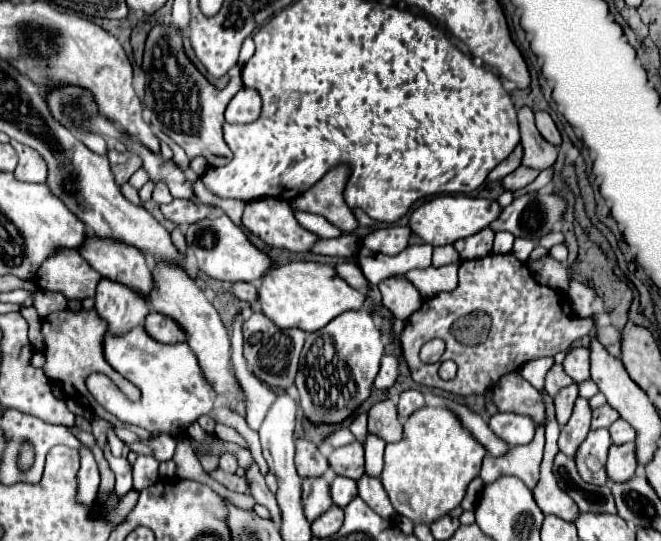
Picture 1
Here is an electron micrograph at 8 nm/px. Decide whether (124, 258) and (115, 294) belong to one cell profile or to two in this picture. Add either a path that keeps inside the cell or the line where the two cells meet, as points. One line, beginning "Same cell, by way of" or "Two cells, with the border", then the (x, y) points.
Two cells, with the border (102, 278), (132, 289), (138, 293), (138, 296), (142, 296), (144, 300), (149, 302)

